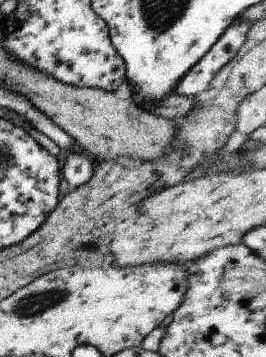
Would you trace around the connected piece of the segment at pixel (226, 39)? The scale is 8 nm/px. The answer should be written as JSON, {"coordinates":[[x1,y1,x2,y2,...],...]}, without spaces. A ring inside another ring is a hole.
{"coordinates":[[239,18,229,24,215,44,212,44,211,48,181,77,181,80,178,80,173,93,195,97,196,94,206,91,216,72,236,55,246,39,250,24]]}

